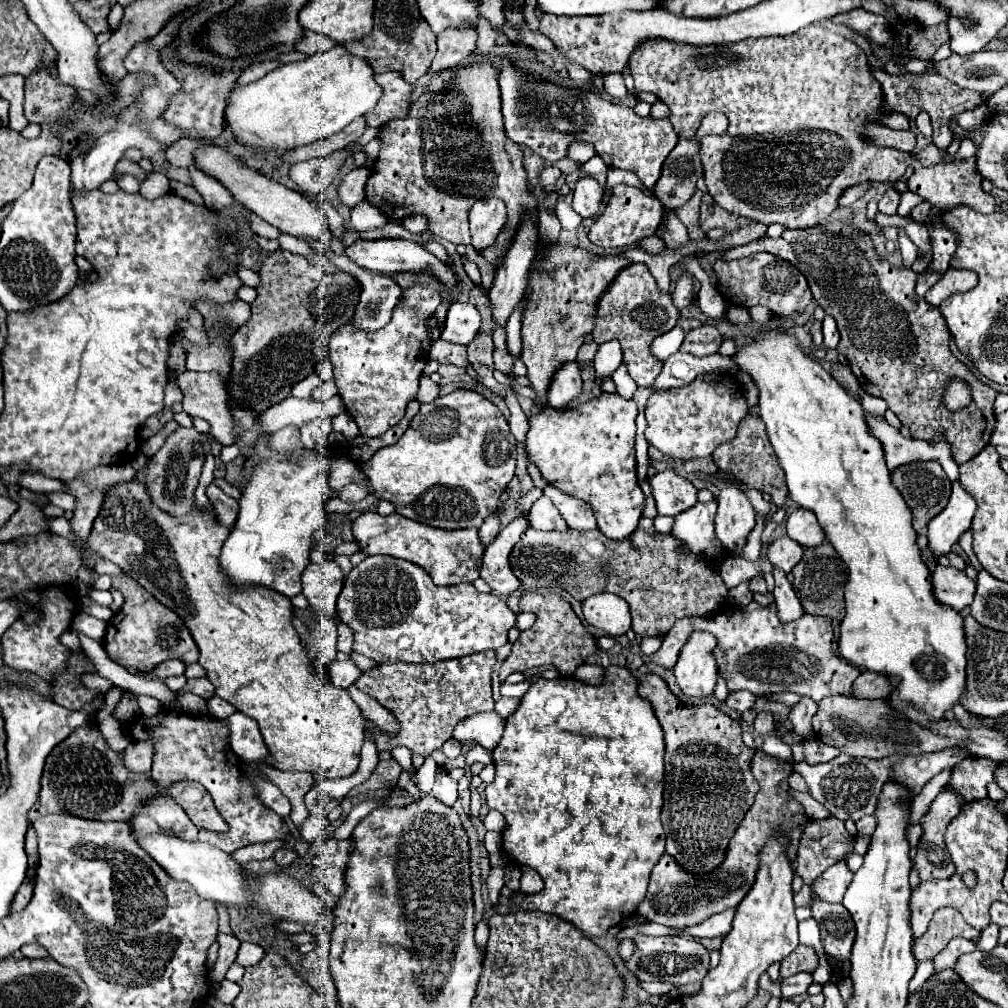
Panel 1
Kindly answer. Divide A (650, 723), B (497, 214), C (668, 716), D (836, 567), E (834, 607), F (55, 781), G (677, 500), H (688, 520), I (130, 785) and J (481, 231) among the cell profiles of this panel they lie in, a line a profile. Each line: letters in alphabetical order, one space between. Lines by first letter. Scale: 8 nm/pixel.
A
B J
C
D E
F I
G
H

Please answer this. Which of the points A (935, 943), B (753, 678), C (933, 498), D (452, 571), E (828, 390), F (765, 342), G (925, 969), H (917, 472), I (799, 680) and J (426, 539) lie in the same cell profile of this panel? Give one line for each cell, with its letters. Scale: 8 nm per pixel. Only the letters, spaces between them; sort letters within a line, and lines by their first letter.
A
B I
C H
D J
E F
G

